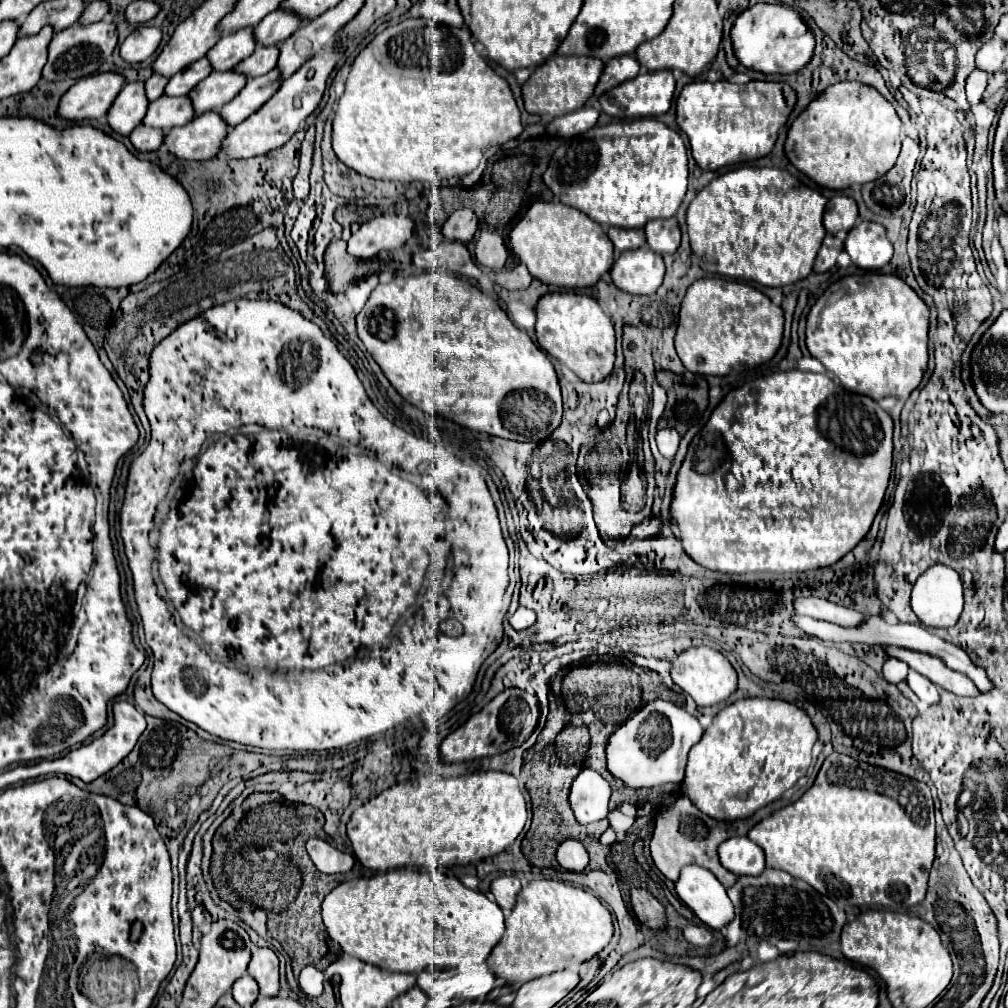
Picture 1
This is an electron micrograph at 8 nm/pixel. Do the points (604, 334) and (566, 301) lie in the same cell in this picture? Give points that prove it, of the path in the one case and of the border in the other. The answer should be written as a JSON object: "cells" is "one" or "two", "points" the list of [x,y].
{"cells":"one","points":[[586,329],[568,320]]}

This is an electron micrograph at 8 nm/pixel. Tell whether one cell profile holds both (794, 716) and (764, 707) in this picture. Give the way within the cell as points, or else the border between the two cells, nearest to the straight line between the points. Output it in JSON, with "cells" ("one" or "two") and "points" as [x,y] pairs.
{"cells":"one","points":[[767,718]]}

